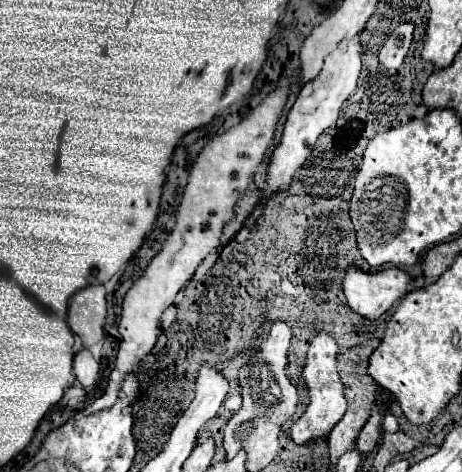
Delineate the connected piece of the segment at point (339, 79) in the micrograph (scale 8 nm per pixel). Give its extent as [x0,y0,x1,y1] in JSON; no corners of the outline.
[264,31,364,195]

